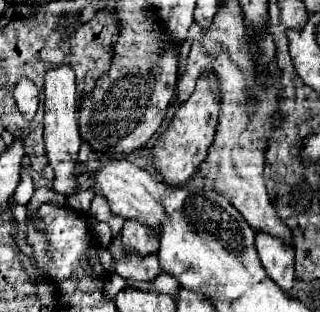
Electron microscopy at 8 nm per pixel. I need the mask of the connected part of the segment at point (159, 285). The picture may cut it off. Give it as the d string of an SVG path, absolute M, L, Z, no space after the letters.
M159 275L155 280L151 282L133 281L131 279L127 280L127 284L133 285L137 289L142 291L153 291L153 293L169 293L169 295L177 295L179 293L179 283L175 279L171 279L169 275Z

